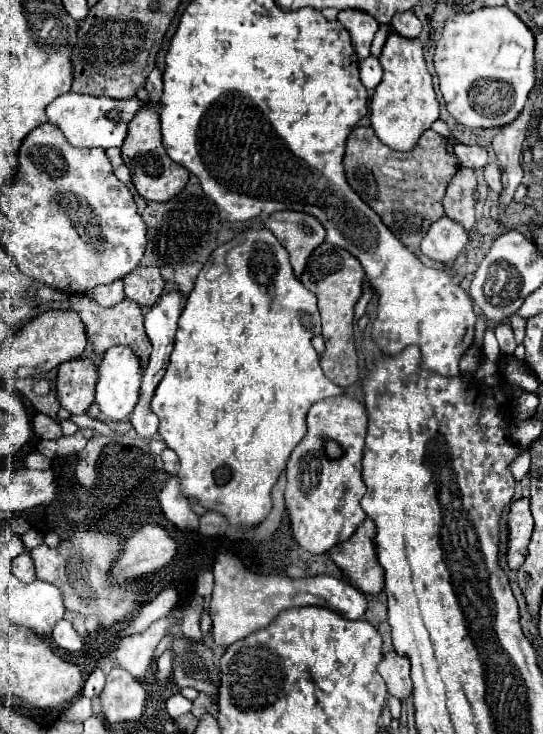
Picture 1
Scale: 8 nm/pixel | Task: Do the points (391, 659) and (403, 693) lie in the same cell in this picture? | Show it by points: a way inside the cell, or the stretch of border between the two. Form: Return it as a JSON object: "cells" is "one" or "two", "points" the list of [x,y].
{"cells":"one","points":[[396,676]]}

